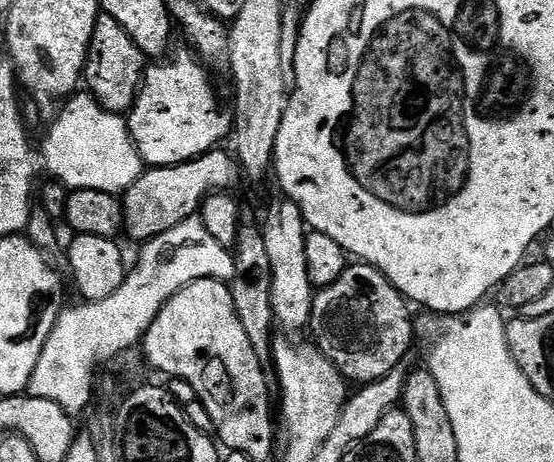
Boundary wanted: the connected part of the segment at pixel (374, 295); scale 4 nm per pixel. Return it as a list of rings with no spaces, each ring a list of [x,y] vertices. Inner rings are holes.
[[[366,263],[348,264],[347,270],[329,287],[318,290],[311,303],[311,319],[309,333],[312,333],[315,348],[330,359],[339,368],[348,382],[366,383],[376,381],[393,367],[404,364],[407,352],[411,349],[411,340],[415,337],[415,325],[411,322],[409,302],[380,269],[375,269]]]

